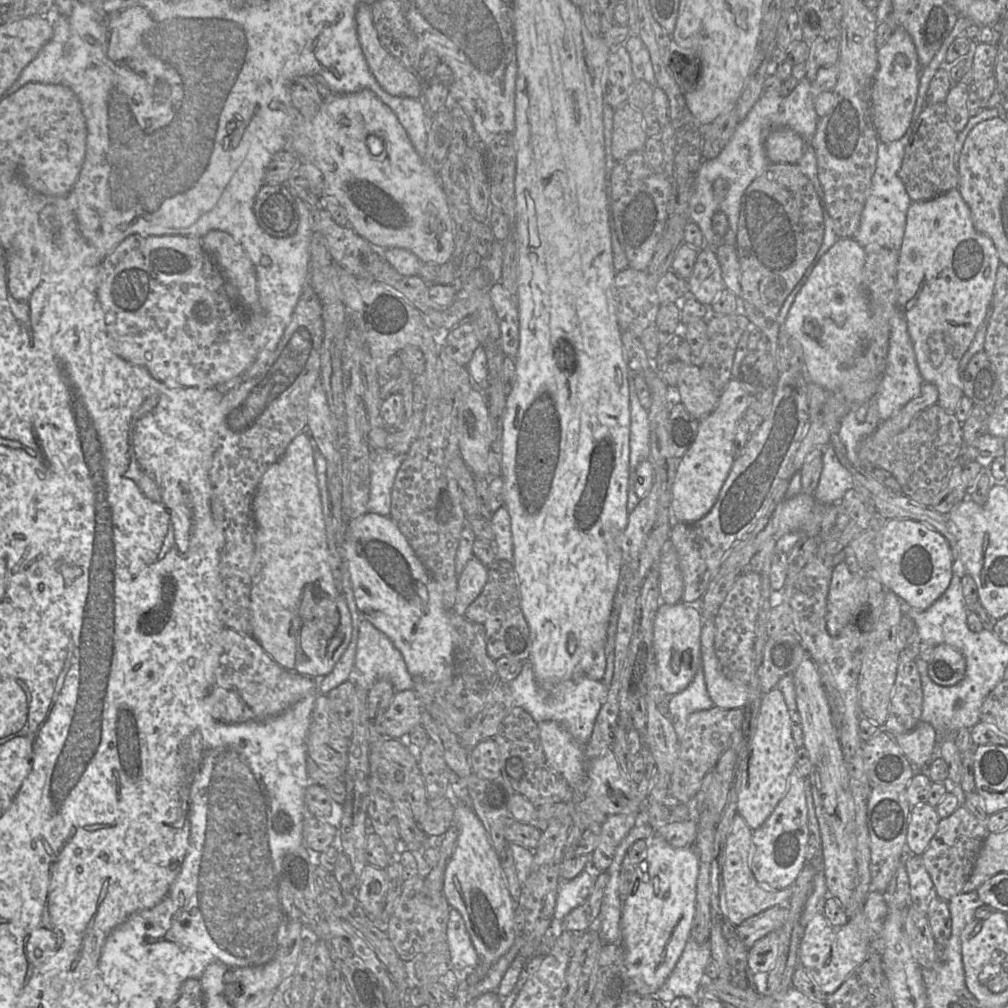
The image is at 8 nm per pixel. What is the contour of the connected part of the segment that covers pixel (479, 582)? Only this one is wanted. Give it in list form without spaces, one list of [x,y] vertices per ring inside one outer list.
[[[472,557],[457,577],[456,604],[453,614],[463,614],[480,595],[488,579],[488,567]]]

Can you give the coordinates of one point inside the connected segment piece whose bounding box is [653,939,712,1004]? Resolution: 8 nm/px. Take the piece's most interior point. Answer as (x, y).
(684, 981)

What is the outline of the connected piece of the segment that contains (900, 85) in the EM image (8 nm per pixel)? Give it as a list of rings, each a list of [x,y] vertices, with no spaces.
[[[899,27],[891,38],[878,49],[878,70],[872,85],[869,114],[879,141],[899,140],[909,129],[918,96],[922,69],[914,42],[902,27]]]

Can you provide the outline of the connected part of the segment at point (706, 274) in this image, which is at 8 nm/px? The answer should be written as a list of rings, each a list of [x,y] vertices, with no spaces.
[[[705,246],[698,250],[693,273],[687,281],[689,292],[706,306],[711,306],[726,289],[721,267],[713,249]]]

